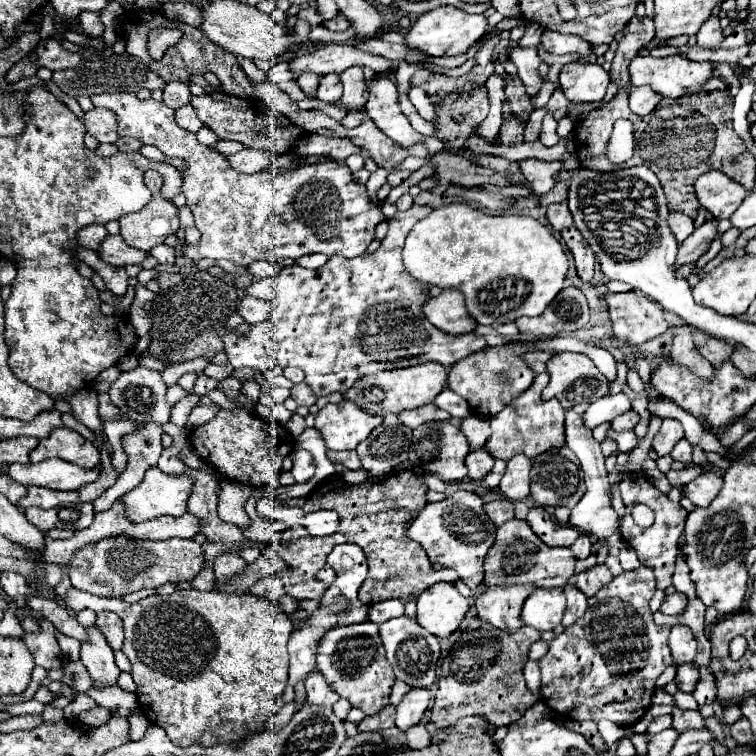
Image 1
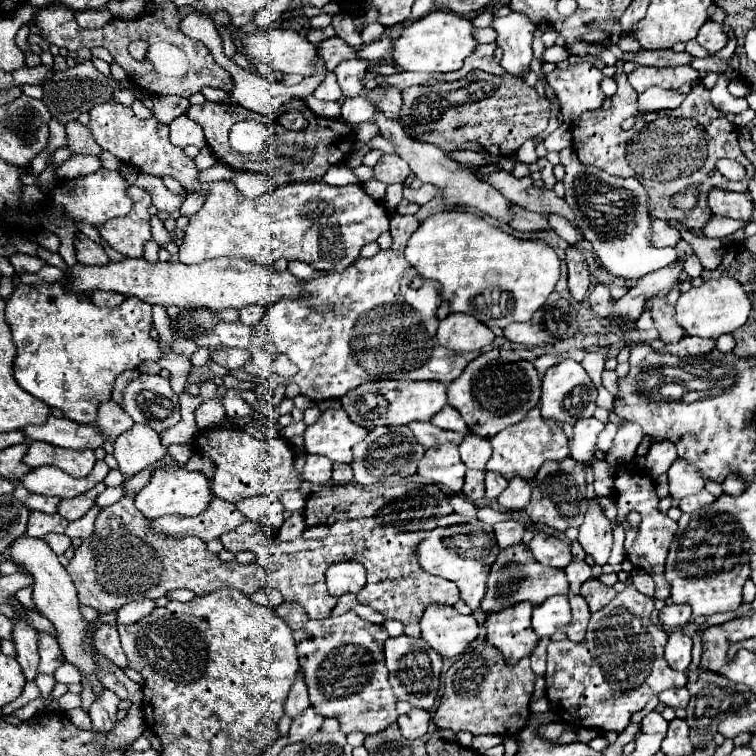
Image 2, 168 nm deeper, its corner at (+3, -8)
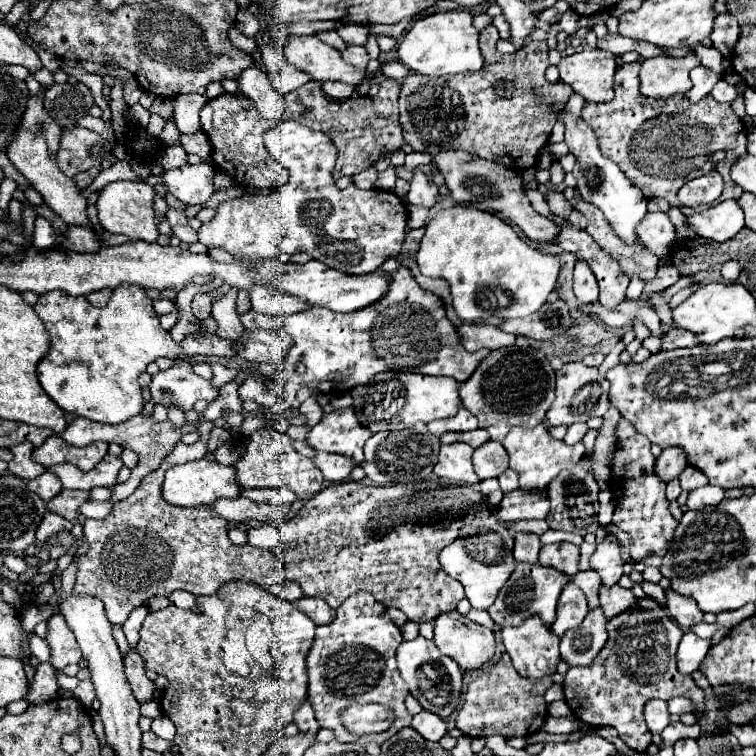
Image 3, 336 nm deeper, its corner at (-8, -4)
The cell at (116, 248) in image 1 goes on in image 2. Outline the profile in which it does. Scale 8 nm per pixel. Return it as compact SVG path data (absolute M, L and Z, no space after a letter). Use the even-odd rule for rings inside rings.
M79 235L79 237L77 237L75 253L77 253L77 261L79 261L81 265L85 265L85 267L105 265L105 263L111 261L109 255L105 253L105 249L103 249L99 243L91 241L91 239L85 237L85 235Z

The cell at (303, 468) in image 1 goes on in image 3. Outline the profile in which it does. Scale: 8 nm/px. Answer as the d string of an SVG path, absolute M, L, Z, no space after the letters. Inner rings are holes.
M316 453L312 457L312 461L322 471L324 479L332 481L332 483L344 481L346 477L350 477L350 471L356 465L356 463L352 463L352 459L348 459L344 455L334 455L334 453Z

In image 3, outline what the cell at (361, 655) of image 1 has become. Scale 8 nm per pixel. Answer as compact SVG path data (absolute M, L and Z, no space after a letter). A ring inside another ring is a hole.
M356 591L350 595L338 609L338 615L332 623L320 625L316 629L316 637L312 649L306 657L308 667L308 701L316 711L316 719L322 729L332 729L336 741L340 743L360 743L366 745L370 741L382 745L402 727L408 727L412 715L406 711L404 697L408 695L408 685L398 673L396 667L396 647L404 641L400 629L392 623L386 607L374 599L368 591ZM352 703L382 703L396 713L394 725L380 733L368 737L350 735L340 723L340 711Z

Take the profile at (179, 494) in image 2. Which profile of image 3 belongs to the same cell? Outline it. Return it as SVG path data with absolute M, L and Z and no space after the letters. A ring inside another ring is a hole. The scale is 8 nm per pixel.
M206 457L176 465L166 471L162 495L168 503L180 507L196 507L200 503L212 505L220 497L230 497L230 499L240 497L240 487L236 483L236 469L232 465L220 465L216 461L208 461Z

